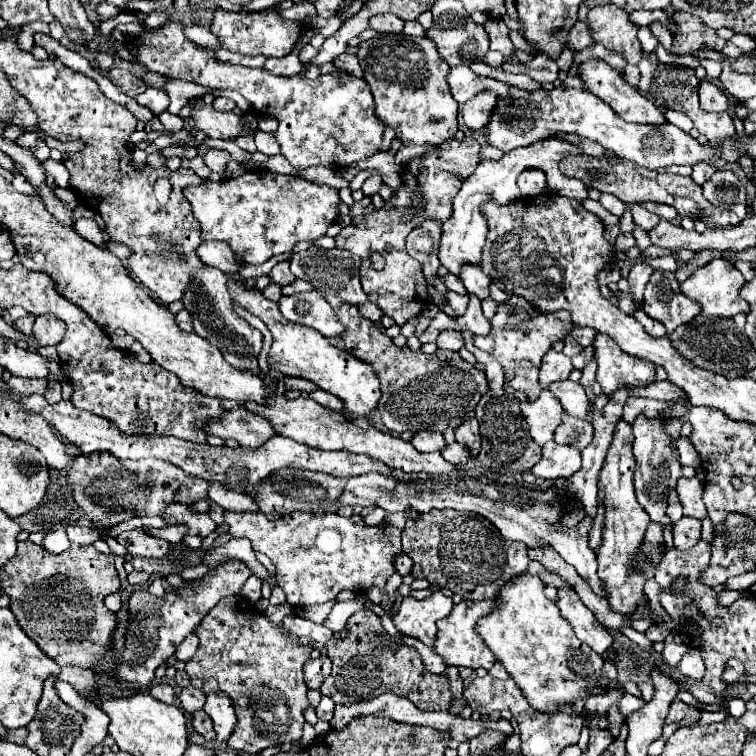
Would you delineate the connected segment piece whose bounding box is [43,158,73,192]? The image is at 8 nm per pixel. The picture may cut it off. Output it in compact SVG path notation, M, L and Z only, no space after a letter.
M45 160L43 162L43 168L45 168L45 172L53 178L53 182L55 182L55 186L59 186L59 188L65 188L65 190L71 190L73 192L73 188L71 188L71 182L69 182L69 172L67 172L67 168L63 166L63 162L55 162L55 160Z

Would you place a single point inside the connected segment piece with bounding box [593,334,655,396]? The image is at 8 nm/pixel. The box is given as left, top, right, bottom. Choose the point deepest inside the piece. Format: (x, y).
(615, 368)

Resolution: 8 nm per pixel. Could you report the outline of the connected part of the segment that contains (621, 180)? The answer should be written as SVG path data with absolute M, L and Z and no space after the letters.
M579 154L579 156L569 156L561 160L561 172L569 178L577 178L581 180L587 188L597 188L599 192L609 192L615 194L619 200L623 202L661 202L661 204L669 204L673 206L679 216L685 218L701 218L701 208L697 202L693 202L691 198L681 198L681 196L673 196L669 194L665 188L661 188L655 180L643 178L635 168L627 168L627 164L611 164L607 158L595 158L595 156L587 156L587 154Z

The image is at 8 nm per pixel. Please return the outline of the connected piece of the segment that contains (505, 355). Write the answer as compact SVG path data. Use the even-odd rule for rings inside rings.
M511 296L507 304L499 304L497 314L491 318L491 334L489 336L475 336L475 346L483 352L489 352L505 372L505 380L515 388L523 390L529 400L535 400L541 392L541 386L537 382L539 376L539 366L543 354L551 348L555 340L561 340L569 334L573 328L569 322L569 316L565 312L555 312L555 314L537 314L529 302L519 296ZM563 314L563 320L561 320Z

